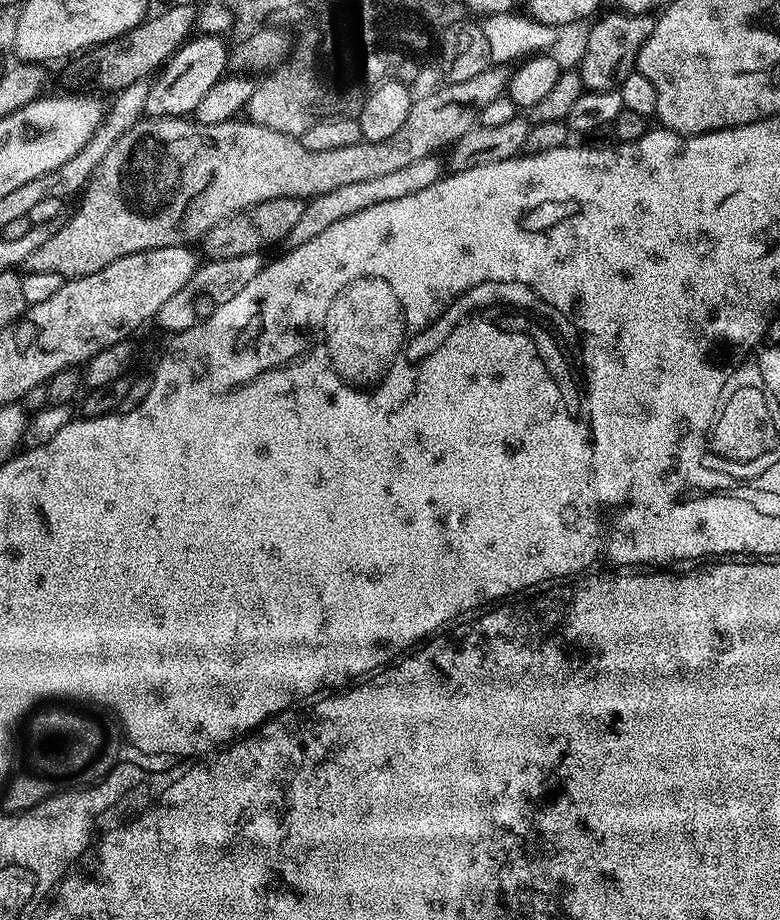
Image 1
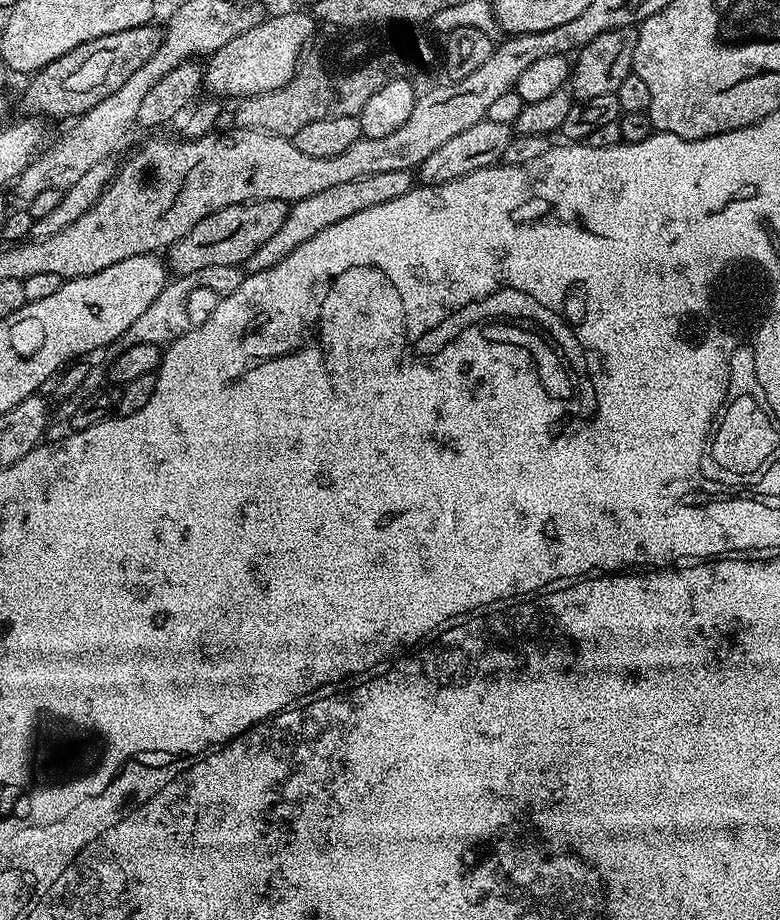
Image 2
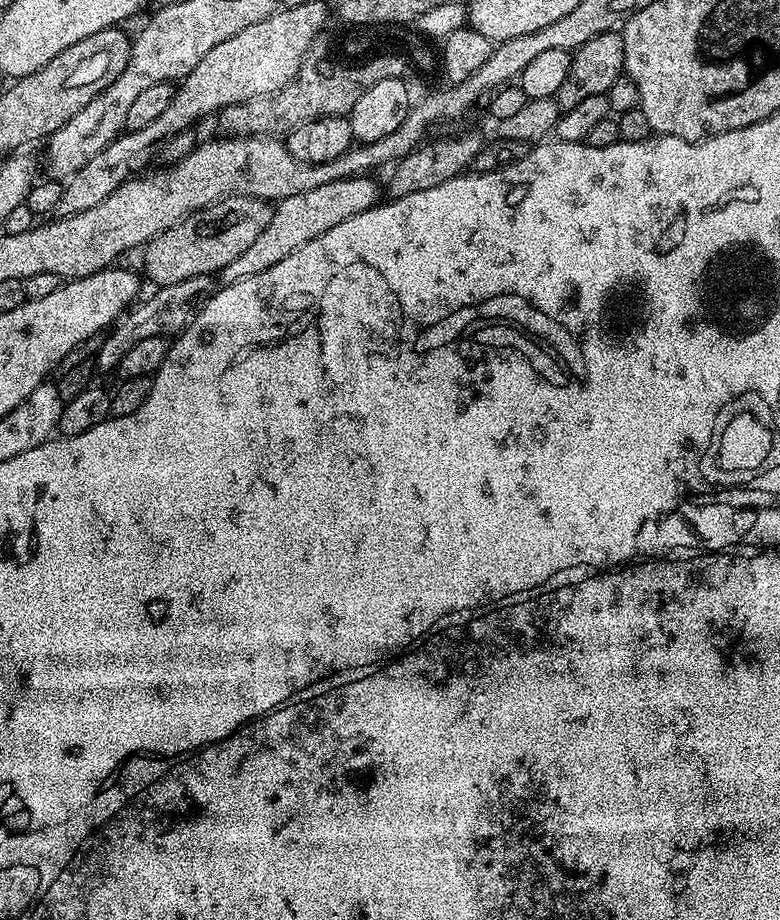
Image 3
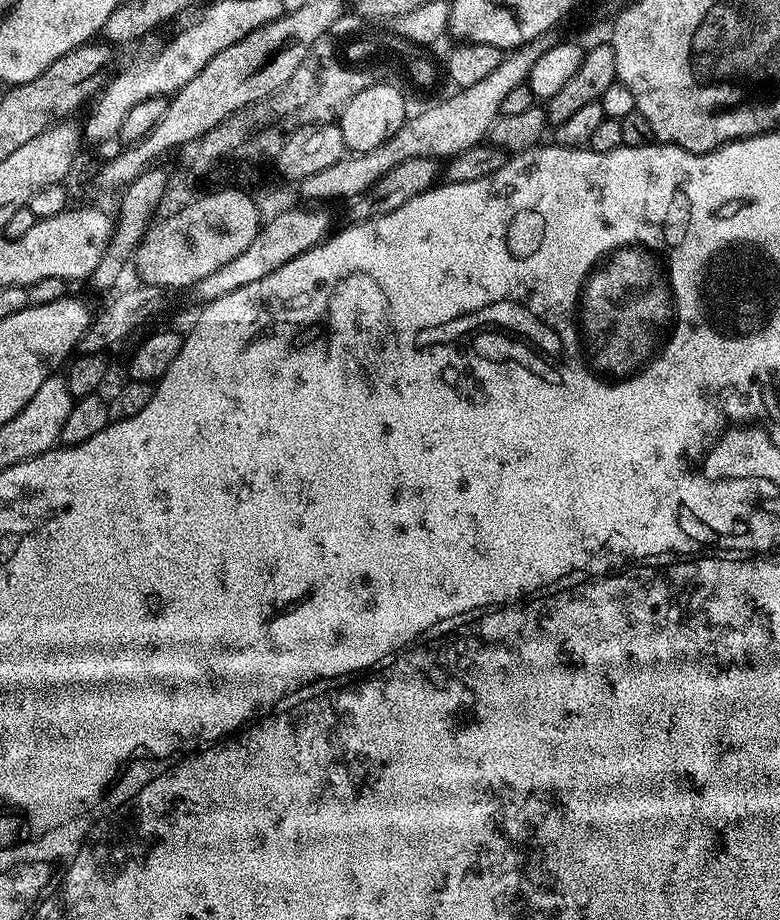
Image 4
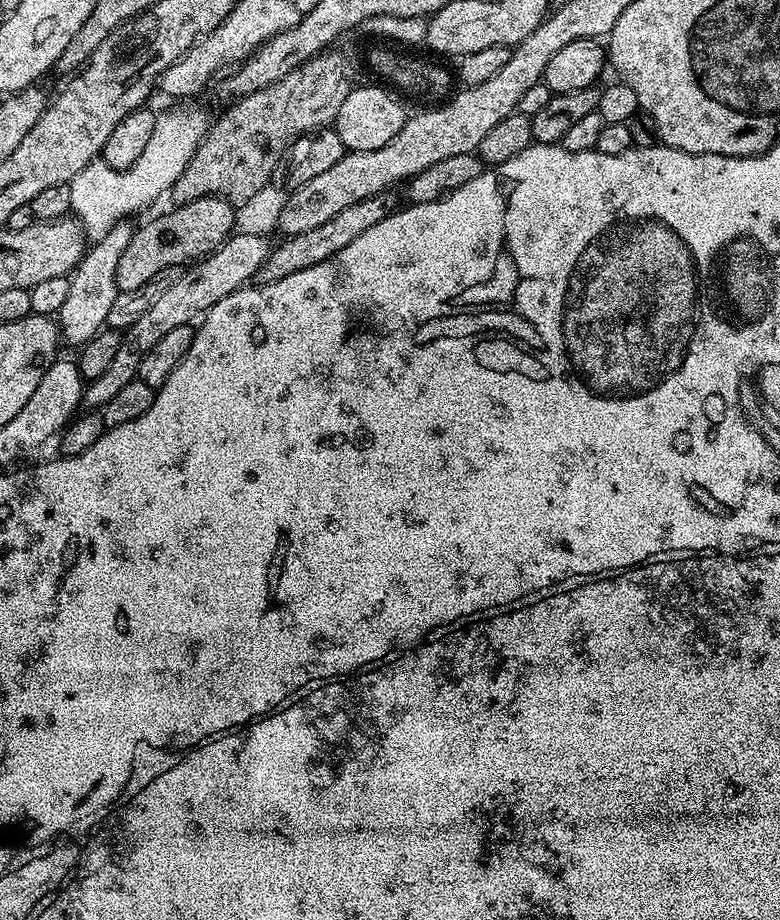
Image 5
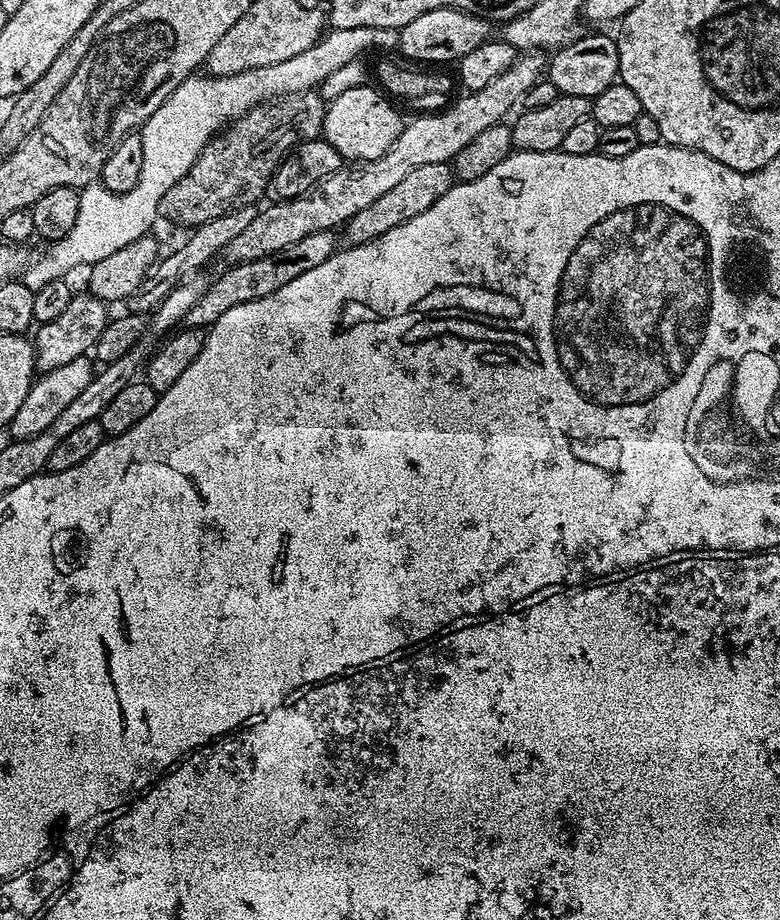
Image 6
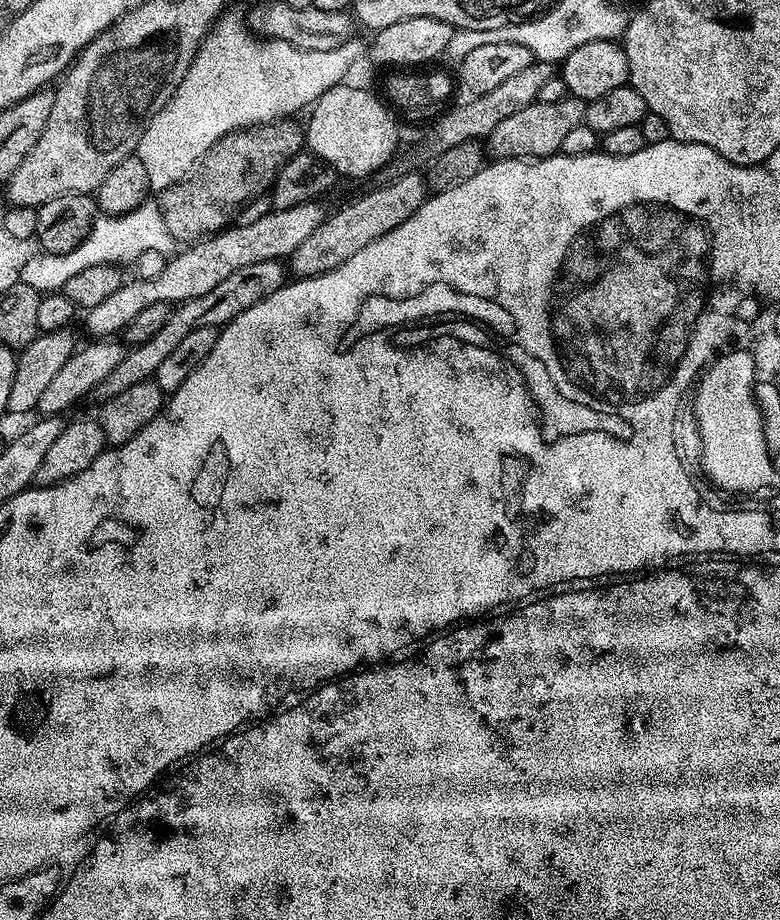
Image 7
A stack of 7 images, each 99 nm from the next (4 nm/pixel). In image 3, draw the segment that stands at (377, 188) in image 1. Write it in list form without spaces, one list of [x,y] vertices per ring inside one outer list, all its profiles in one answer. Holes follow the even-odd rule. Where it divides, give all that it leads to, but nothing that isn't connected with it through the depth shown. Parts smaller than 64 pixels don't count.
[[[368,174],[347,176],[341,180],[331,180],[314,190],[306,190],[302,194],[294,194],[290,198],[279,201],[275,205],[270,222],[252,245],[246,249],[246,254],[238,254],[230,266],[226,266],[218,274],[221,285],[227,286],[250,278],[254,274],[262,274],[262,270],[270,270],[270,266],[278,266],[282,258],[294,254],[306,242],[326,234],[326,230],[334,230],[338,222],[346,222],[346,218],[354,218],[354,214],[362,214],[375,208],[378,203],[376,184]]]

